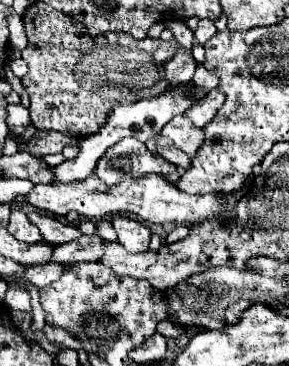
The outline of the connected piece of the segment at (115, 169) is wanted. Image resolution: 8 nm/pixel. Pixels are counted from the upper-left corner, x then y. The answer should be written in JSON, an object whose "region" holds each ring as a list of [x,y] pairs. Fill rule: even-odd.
{"region":[[[123,138],[115,146],[107,150],[107,154],[97,162],[95,174],[103,182],[117,184],[123,174],[131,176],[145,176],[145,174],[161,174],[167,176],[175,172],[175,164],[167,162],[165,158],[151,154],[143,142],[135,138]]]}

